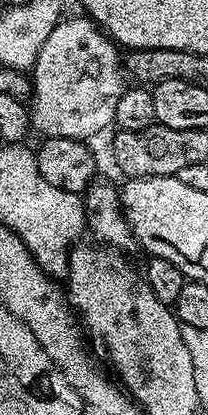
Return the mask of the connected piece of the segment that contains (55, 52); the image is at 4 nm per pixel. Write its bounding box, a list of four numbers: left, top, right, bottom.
[31,18,127,141]

